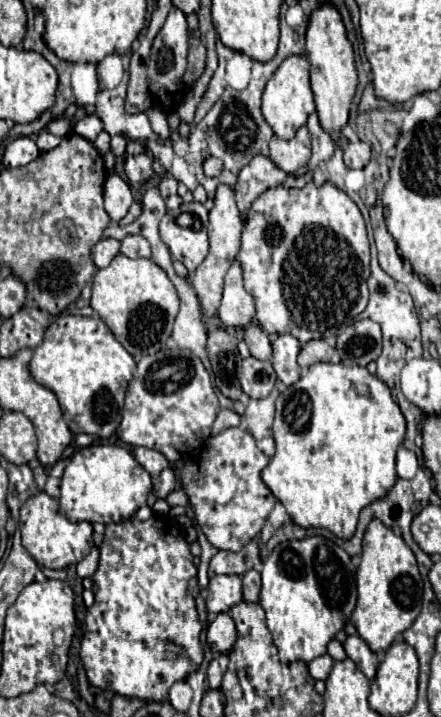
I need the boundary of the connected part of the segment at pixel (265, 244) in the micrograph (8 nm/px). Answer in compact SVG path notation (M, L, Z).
M308 182L304 188L286 188L284 184L278 184L276 188L268 188L264 194L260 194L250 210L248 210L248 218L244 222L244 230L242 230L242 248L236 256L236 260L242 266L244 272L244 286L246 292L254 298L256 302L256 318L258 324L270 332L270 334L292 334L294 338L298 338L302 344L306 344L312 338L322 338L328 340L332 336L338 336L338 332L342 332L346 326L350 326L358 314L366 308L368 304L368 288L366 288L366 280L370 276L370 244L368 244L368 234L366 234L366 224L362 218L360 208L356 206L356 202L344 192L340 190L336 184L332 182L324 182L322 186L314 186L312 182Z

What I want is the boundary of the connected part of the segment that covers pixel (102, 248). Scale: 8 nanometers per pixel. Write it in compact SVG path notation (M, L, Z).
M104 238L92 248L92 260L96 268L106 268L118 252L120 252L120 242L114 238Z

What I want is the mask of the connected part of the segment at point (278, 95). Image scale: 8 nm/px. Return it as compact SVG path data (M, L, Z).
M288 56L280 68L272 74L272 78L268 80L266 88L264 88L264 96L262 96L262 114L266 118L266 122L272 126L274 134L278 138L292 138L296 134L296 130L300 126L306 124L308 116L314 112L316 104L314 104L314 92L310 88L310 78L308 78L308 58L306 56Z

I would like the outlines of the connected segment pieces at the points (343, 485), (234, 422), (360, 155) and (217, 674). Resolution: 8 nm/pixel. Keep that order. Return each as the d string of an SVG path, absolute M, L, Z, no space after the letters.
M316 362L276 400L274 440L276 454L262 470L262 480L284 504L290 518L302 526L328 528L338 538L350 538L356 530L358 514L370 502L382 498L396 482L396 450L404 440L406 420L392 400L390 390L364 366L344 362Z
M224 408L224 410L220 410L218 412L218 416L216 416L216 420L214 420L214 426L212 426L212 434L218 434L220 430L224 430L224 428L230 428L230 426L240 426L242 424L242 416L240 414L236 414L236 412L232 412L232 410L228 410L228 408Z
M358 140L358 142L346 142L344 146L344 164L348 168L364 168L364 164L370 160L370 144Z
M226 654L214 656L214 660L208 666L208 682L210 682L210 688L220 688L220 682L222 682L222 674L224 672L226 672Z

